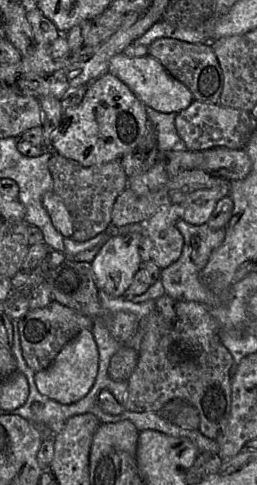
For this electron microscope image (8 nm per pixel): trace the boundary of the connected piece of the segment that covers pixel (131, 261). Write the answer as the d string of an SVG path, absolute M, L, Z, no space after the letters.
M141 233L115 235L106 240L91 262L99 290L122 297L142 265L139 254Z

